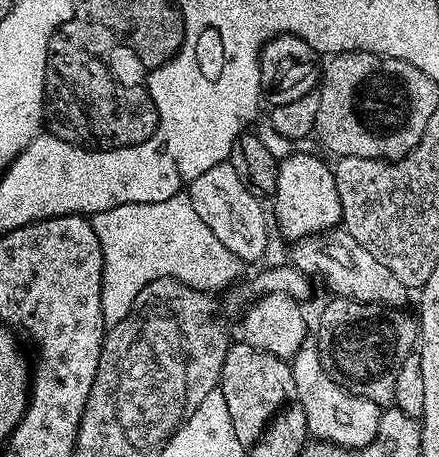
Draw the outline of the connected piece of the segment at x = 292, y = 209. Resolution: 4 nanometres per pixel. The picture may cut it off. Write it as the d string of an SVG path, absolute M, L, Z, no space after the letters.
M291 155L288 159L278 160L275 176L275 215L279 218L280 229L289 240L318 236L319 231L327 233L340 226L343 217L341 197L337 197L335 173L329 163L315 155Z

